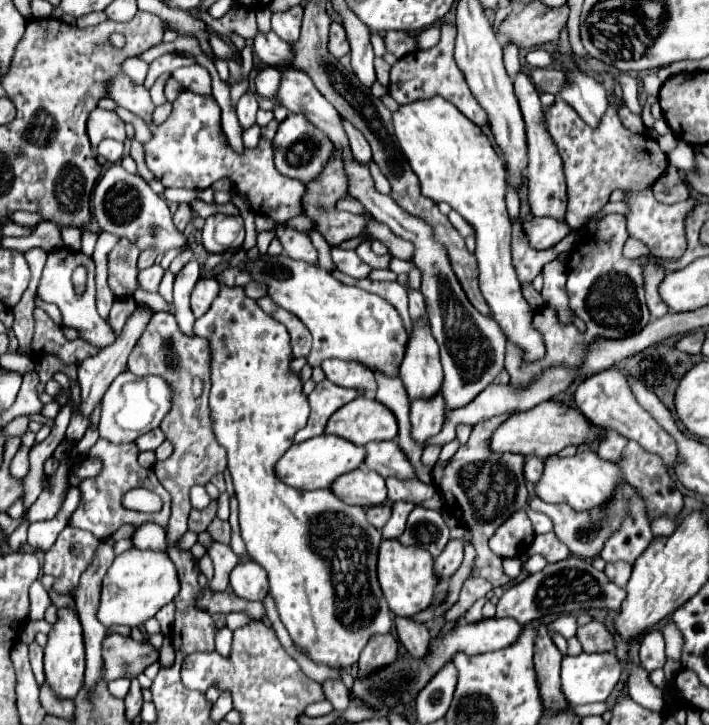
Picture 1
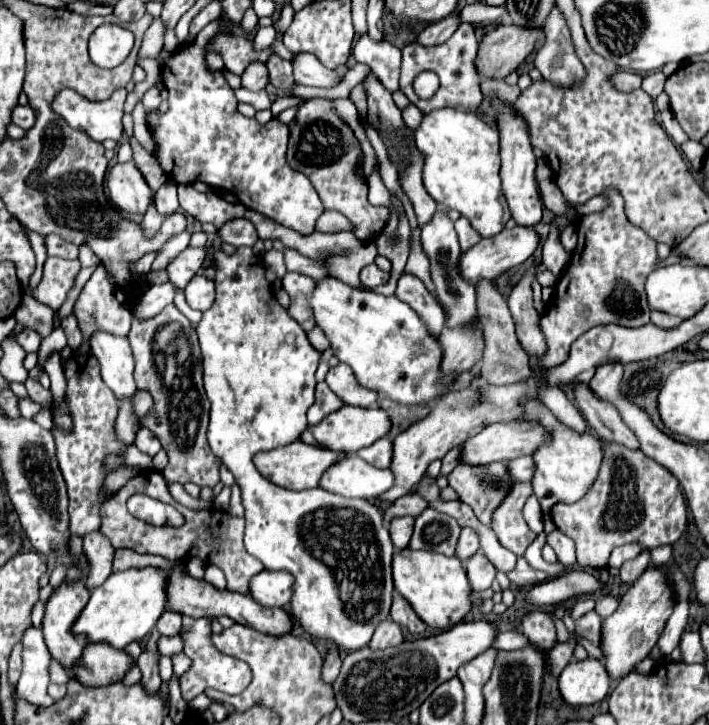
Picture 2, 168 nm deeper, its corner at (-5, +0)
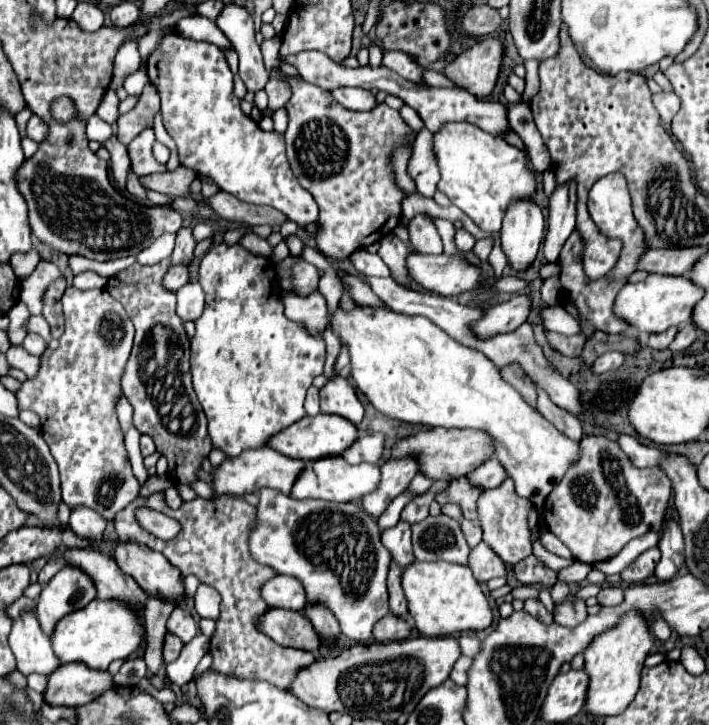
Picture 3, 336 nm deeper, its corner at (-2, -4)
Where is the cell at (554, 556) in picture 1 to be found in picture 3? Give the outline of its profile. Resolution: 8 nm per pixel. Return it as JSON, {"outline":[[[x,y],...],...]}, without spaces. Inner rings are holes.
{"outline":[[[549,530],[543,532],[543,536],[541,536],[541,544],[543,544],[549,552],[553,552],[553,554],[557,554],[557,556],[561,556],[561,558],[571,558],[569,548],[567,548],[555,534],[551,534]]]}

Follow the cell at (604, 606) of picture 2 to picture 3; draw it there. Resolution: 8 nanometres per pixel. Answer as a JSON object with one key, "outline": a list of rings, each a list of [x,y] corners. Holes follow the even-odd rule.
{"outline":[[[607,586],[599,592],[599,604],[601,606],[617,606],[623,602],[623,588],[619,586]]]}

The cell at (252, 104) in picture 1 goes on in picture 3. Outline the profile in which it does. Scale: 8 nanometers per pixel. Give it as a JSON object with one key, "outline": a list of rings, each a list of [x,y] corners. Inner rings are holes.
{"outline":[[[227,4],[217,18],[217,26],[233,42],[239,54],[239,76],[247,90],[263,90],[269,76],[263,66],[259,44],[255,42],[255,24],[249,10],[241,4]]]}

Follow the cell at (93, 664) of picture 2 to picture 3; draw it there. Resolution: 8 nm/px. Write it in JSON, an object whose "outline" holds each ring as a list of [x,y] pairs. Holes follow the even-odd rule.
{"outline":[[[79,662],[63,664],[49,676],[43,700],[49,706],[83,706],[111,686],[113,680],[103,670],[89,670]]]}

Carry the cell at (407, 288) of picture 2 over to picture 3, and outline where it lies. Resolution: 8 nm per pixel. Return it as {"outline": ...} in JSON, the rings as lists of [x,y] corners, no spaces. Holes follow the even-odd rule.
{"outline":[[[391,232],[391,234],[387,234],[385,238],[379,240],[377,254],[391,268],[391,274],[393,274],[393,278],[399,284],[405,284],[409,280],[409,274],[405,270],[405,256],[407,256],[407,252],[409,252],[407,244],[395,232]]]}

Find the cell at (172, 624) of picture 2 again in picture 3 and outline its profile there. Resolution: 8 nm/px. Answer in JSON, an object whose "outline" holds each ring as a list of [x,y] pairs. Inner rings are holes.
{"outline":[[[167,632],[167,636],[165,636],[165,646],[163,646],[163,660],[165,660],[165,664],[177,660],[181,648],[183,648],[183,642],[179,642],[179,638],[177,638],[175,634]]]}

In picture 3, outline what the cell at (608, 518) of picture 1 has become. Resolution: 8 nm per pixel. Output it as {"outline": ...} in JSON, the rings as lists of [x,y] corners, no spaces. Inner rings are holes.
{"outline":[[[585,436],[579,442],[579,462],[571,466],[567,476],[551,490],[547,496],[547,502],[543,506],[543,516],[547,528],[563,540],[569,550],[573,552],[573,558],[585,564],[595,564],[601,560],[607,560],[633,538],[643,536],[647,532],[659,532],[659,526],[663,528],[663,518],[667,514],[667,504],[671,498],[671,480],[661,468],[645,468],[639,470],[631,464],[627,454],[619,448],[615,440],[609,440],[605,436]]]}

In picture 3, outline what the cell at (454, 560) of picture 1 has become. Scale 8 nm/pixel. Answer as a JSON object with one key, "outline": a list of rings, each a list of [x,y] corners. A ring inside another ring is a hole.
{"outline":[[[463,520],[463,522],[461,522],[461,528],[463,528],[463,534],[465,534],[469,546],[475,548],[475,546],[481,542],[481,536],[483,536],[481,524],[475,522],[475,520]]]}

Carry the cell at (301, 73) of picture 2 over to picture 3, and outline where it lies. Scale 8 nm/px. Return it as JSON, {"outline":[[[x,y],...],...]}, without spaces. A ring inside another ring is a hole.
{"outline":[[[339,88],[339,90],[333,90],[331,94],[347,110],[367,112],[367,110],[373,110],[379,104],[375,94],[369,92],[369,90],[363,90],[363,88]]]}

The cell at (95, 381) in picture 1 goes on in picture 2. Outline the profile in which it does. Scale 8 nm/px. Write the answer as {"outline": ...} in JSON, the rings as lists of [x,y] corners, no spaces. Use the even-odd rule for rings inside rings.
{"outline":[[[166,282],[166,284],[160,284],[160,286],[150,286],[144,294],[138,296],[138,300],[132,308],[132,314],[138,320],[158,316],[172,302],[174,292],[176,292],[176,288],[174,288],[172,282]]]}

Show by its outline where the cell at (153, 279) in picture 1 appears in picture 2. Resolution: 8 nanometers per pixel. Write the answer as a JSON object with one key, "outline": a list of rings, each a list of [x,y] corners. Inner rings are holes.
{"outline":[[[184,230],[182,234],[174,236],[168,244],[163,245],[163,247],[158,251],[158,258],[154,260],[154,268],[160,270],[160,268],[166,268],[174,258],[176,258],[187,246],[188,240],[190,240],[190,232]]]}

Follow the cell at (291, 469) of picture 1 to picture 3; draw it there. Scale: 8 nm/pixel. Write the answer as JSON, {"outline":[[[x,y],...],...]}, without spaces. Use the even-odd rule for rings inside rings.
{"outline":[[[257,448],[257,450],[245,450],[243,454],[235,456],[235,458],[225,458],[225,462],[221,462],[219,466],[215,466],[211,470],[213,476],[213,492],[217,496],[229,494],[229,496],[245,496],[251,492],[259,492],[261,488],[275,488],[283,494],[291,492],[293,482],[297,480],[297,476],[303,470],[303,460],[293,460],[287,458],[271,448]]]}

